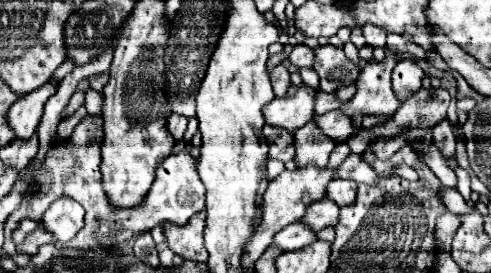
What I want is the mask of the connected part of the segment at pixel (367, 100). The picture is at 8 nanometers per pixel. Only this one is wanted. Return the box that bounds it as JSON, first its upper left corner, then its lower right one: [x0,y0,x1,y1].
[342,56,400,118]

